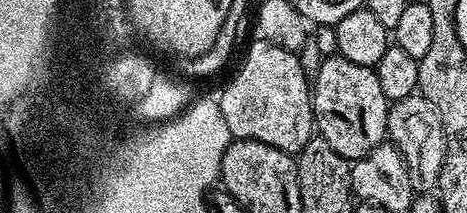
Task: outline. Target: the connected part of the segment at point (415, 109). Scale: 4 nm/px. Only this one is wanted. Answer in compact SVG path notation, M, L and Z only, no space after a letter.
M414 94L402 100L392 101L389 105L388 139L401 152L405 165L409 167L409 177L413 183L413 191L425 194L437 188L437 180L441 177L443 162L447 154L447 138L445 127L431 102L425 96Z

